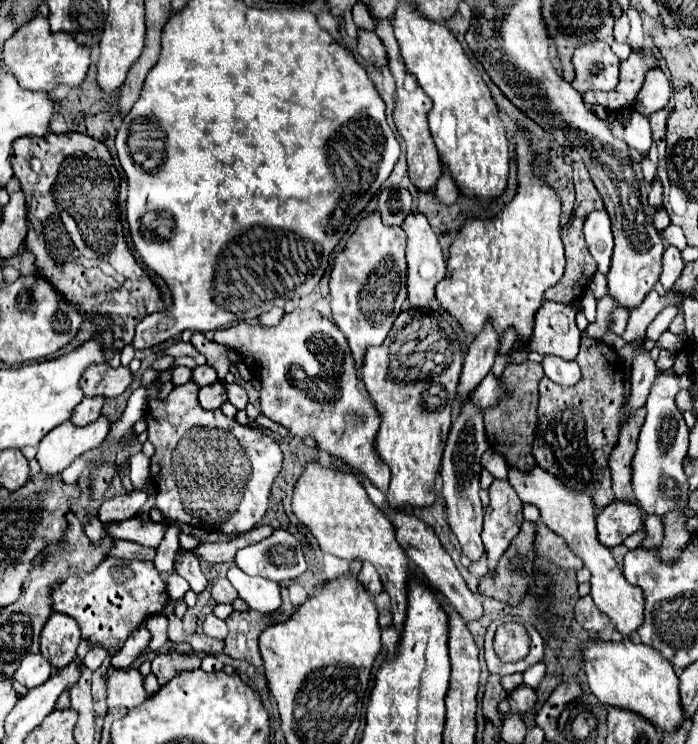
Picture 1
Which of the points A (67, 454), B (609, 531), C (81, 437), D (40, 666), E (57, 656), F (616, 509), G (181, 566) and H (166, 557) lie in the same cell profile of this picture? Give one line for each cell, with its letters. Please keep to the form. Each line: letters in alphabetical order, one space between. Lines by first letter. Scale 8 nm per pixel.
A C
B F
D
E
G
H

